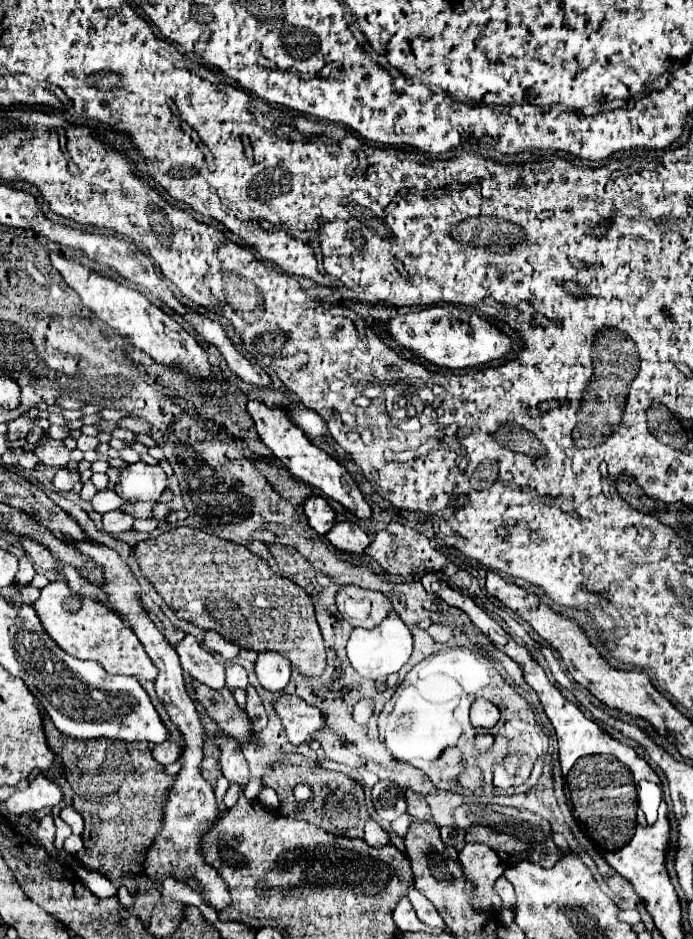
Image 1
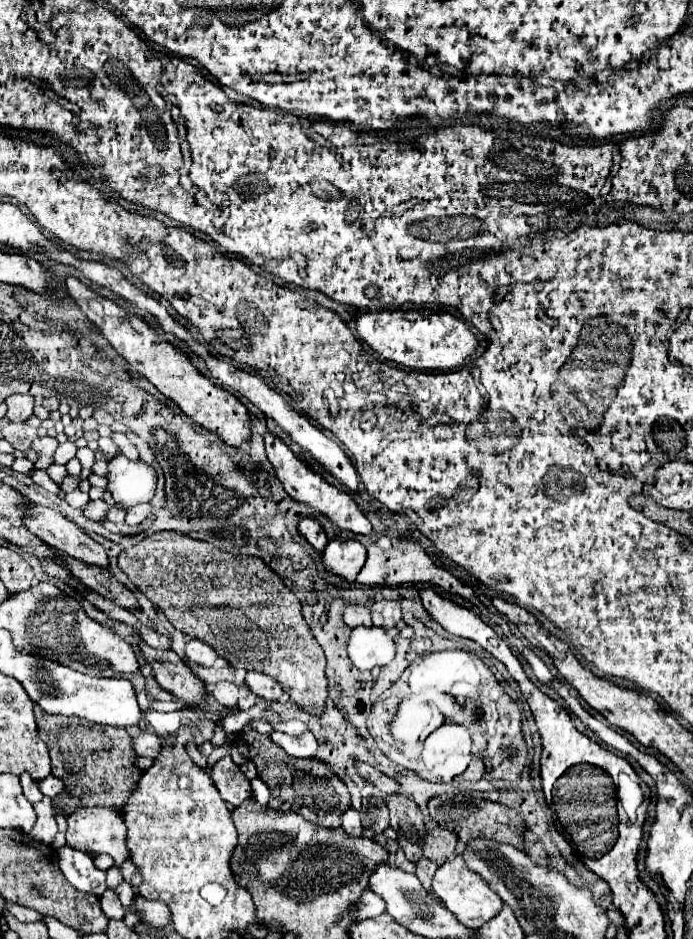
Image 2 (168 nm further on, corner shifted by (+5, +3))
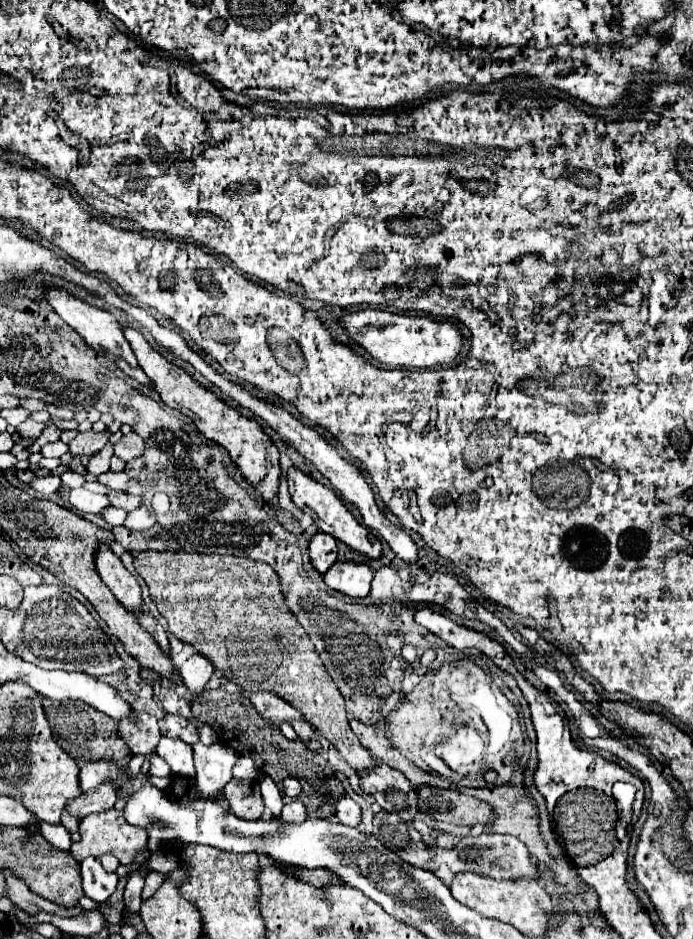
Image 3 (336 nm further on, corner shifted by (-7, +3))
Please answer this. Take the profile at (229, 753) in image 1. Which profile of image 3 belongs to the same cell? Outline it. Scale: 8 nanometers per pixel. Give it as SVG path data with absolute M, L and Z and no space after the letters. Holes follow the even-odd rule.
M230 779L230 783L224 787L224 797L230 803L234 815L240 819L256 821L264 813L264 803L258 795L256 779Z

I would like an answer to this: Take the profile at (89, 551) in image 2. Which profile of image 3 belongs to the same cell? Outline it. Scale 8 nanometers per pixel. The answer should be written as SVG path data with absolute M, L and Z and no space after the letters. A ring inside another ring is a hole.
M102 545L94 553L96 559L96 571L100 579L108 585L108 589L114 593L114 597L126 607L130 613L142 611L142 597L140 597L140 585L136 577L122 565L120 557L108 547Z

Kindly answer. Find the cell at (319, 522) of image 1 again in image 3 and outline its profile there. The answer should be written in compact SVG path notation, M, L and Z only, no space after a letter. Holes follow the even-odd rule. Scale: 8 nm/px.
M320 531L310 539L310 559L320 573L326 573L330 569L330 565L336 561L336 553L336 539L332 535Z

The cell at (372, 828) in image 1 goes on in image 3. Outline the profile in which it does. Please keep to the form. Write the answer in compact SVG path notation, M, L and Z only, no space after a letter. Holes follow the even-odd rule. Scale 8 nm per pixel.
M342 797L336 803L336 817L338 817L340 823L344 823L348 827L358 827L360 821L362 821L362 809L354 799Z

